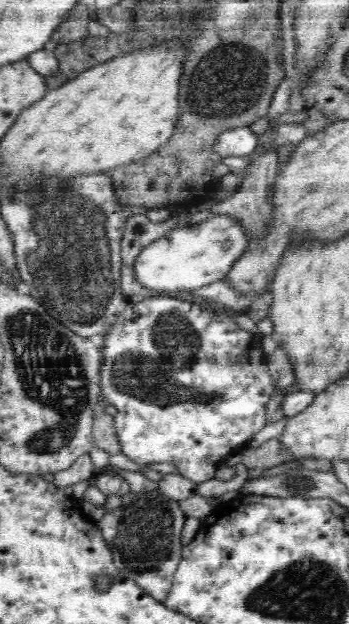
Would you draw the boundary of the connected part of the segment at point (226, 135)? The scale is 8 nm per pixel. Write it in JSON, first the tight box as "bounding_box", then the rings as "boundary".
{"bounding_box":[212,127,258,157],"boundary":[[[249,127],[232,128],[222,132],[212,149],[221,157],[247,156],[256,151],[258,135]]]}

